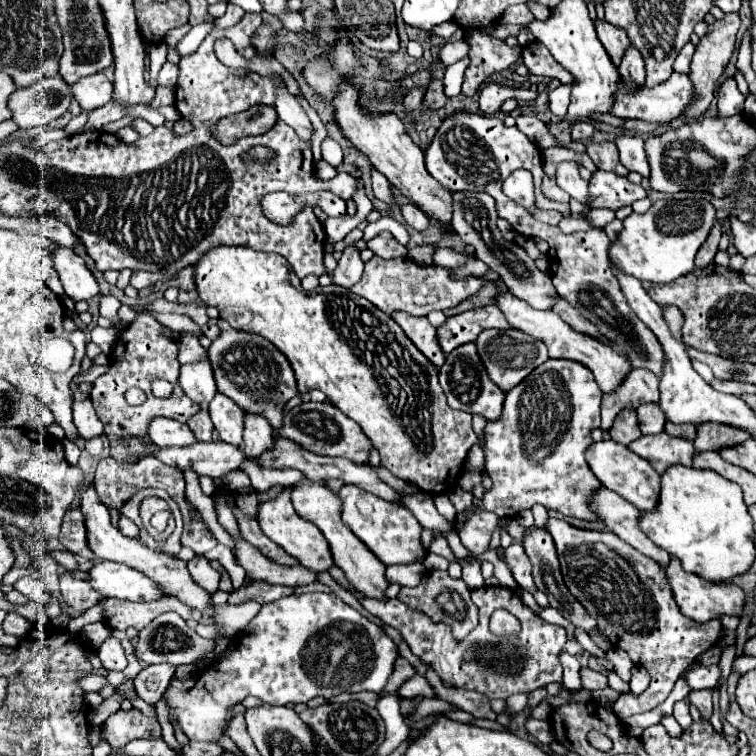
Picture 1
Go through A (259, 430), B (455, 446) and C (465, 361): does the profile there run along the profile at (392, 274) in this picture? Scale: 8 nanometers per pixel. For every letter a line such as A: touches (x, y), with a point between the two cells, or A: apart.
A: apart
B: touches (369, 302)
C: apart

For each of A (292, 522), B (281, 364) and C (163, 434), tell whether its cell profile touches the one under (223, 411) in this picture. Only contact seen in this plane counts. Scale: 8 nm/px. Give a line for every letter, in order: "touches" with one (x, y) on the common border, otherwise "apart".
A: apart
B: touches (232, 400)
C: apart

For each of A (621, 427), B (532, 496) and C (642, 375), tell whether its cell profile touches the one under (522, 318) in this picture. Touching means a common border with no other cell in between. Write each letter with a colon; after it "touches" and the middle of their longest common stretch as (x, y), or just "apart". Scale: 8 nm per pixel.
A: apart
B: touches (584, 365)
C: touches (618, 384)

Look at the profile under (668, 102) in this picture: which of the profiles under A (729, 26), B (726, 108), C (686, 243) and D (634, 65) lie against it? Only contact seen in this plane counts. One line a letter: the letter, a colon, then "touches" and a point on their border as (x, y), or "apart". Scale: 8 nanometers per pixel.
A: touches (692, 94)
B: apart
C: apart
D: touches (630, 83)

